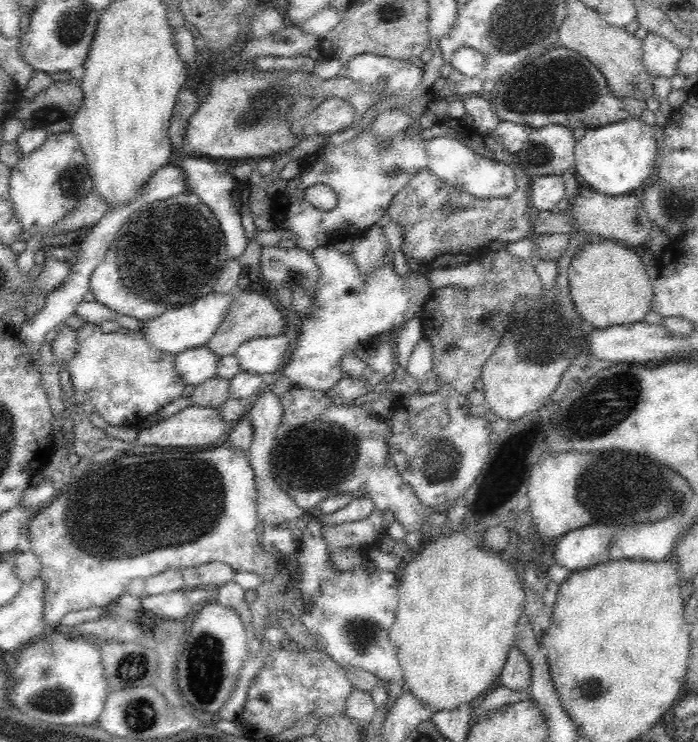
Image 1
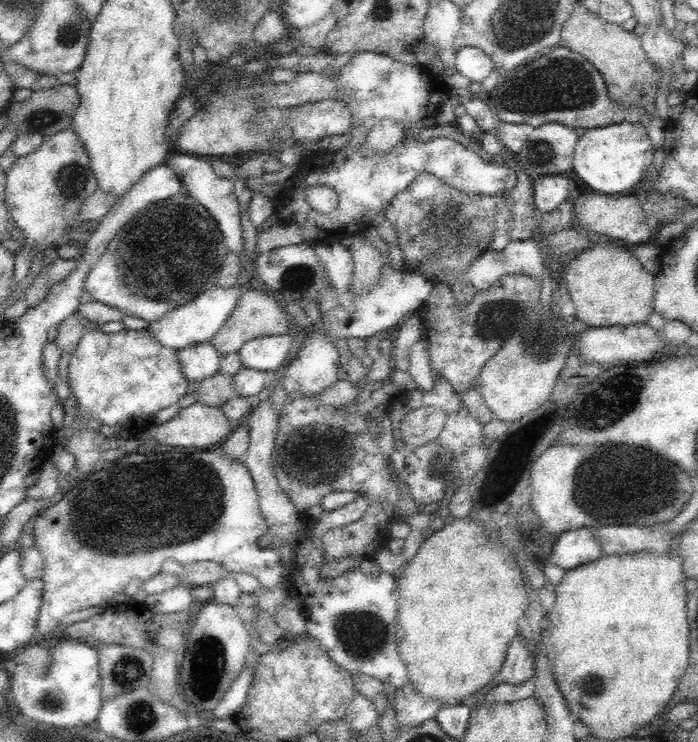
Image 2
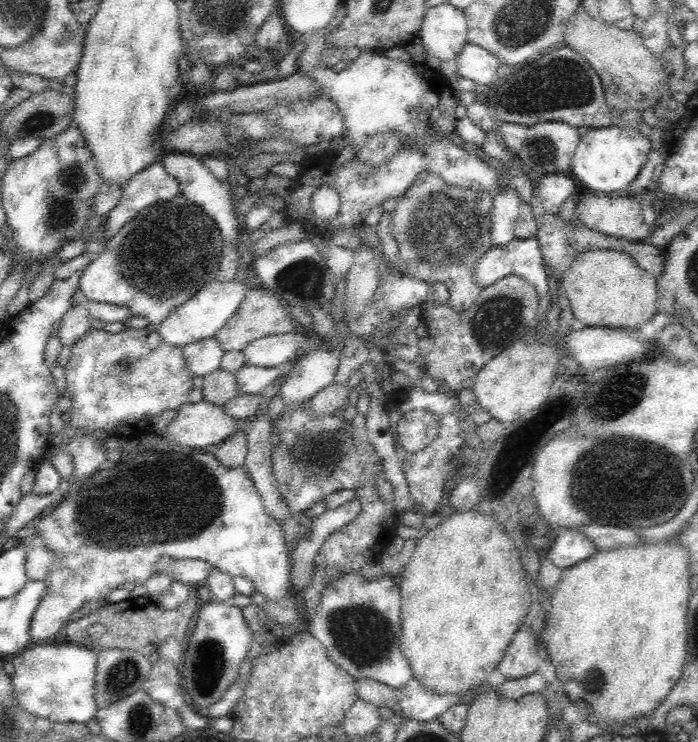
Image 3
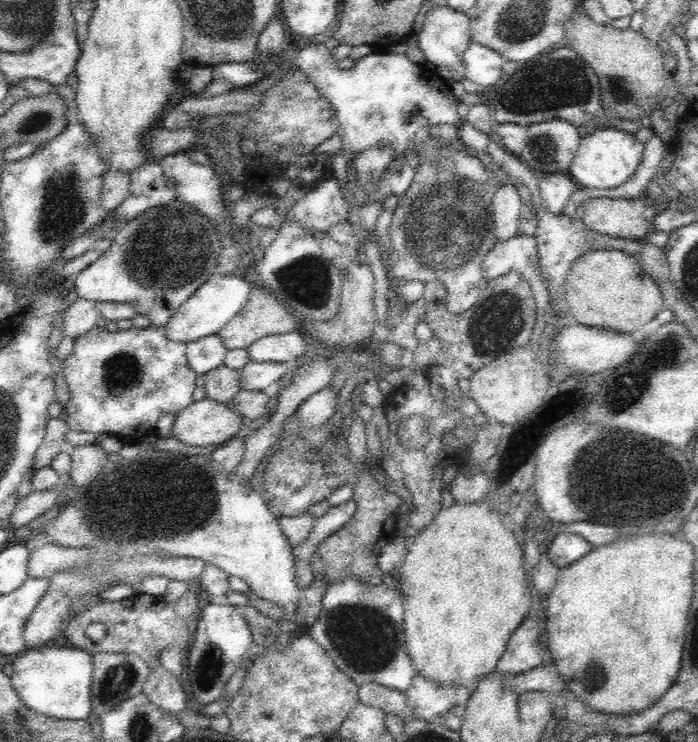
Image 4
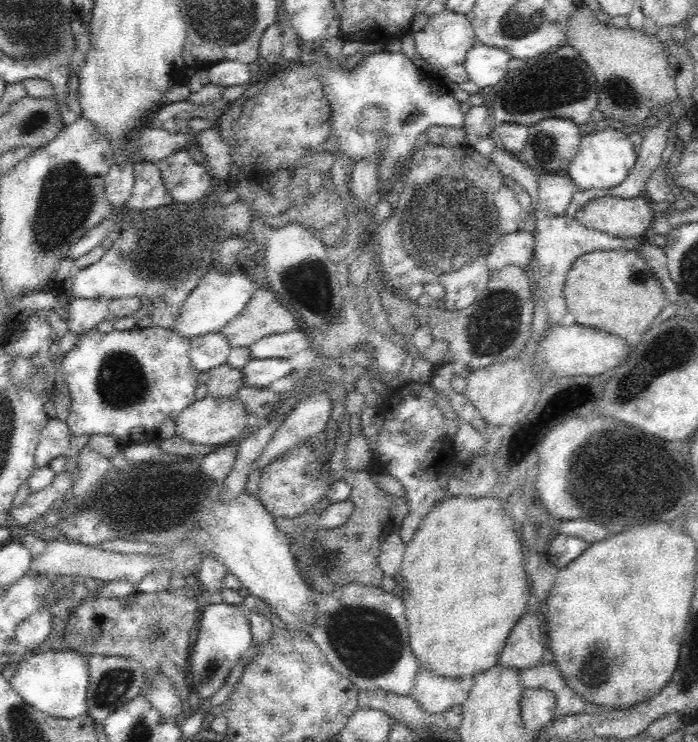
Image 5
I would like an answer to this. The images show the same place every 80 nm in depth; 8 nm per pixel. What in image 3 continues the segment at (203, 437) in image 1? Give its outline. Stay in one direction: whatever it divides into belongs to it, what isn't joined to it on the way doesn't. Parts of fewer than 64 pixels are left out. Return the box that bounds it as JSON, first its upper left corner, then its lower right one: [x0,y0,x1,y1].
[161,400,236,448]

